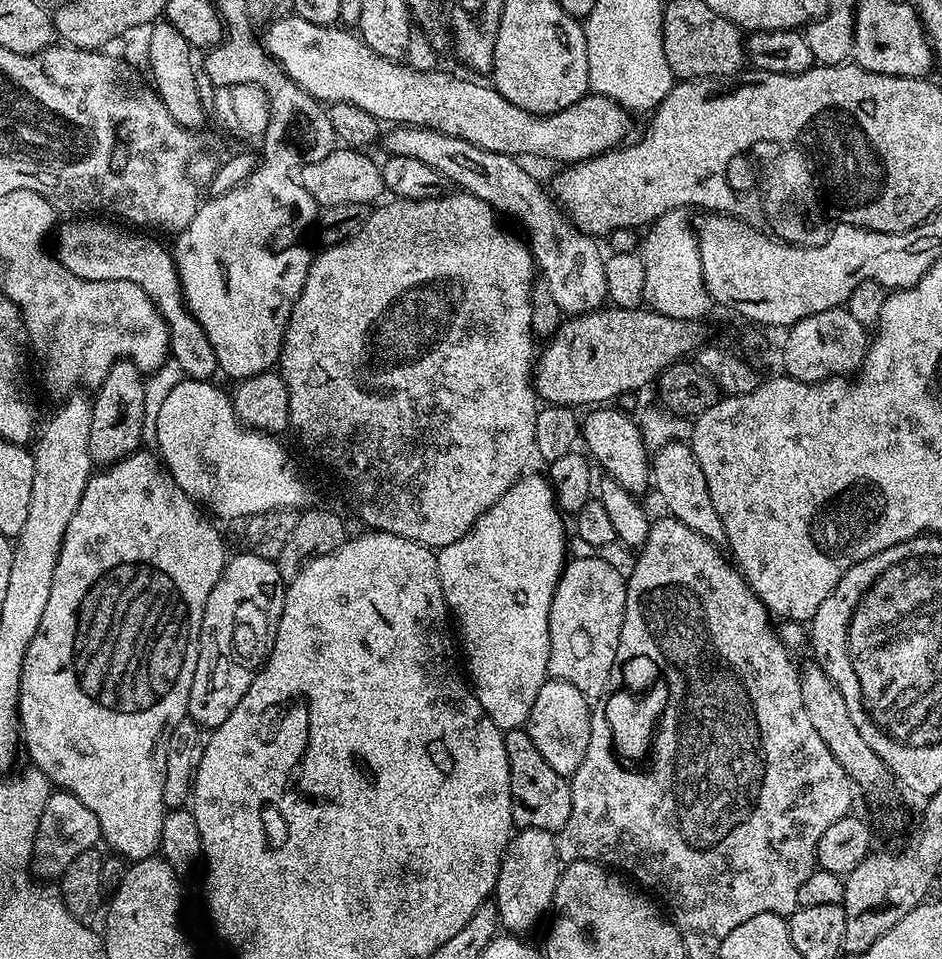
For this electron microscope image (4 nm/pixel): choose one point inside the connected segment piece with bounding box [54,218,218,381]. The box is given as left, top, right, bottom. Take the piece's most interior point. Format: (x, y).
(91, 249)

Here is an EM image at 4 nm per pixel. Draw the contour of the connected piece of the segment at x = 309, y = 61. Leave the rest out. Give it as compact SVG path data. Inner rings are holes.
M291 14L269 23L263 30L262 43L265 50L279 62L280 69L295 84L306 90L306 94L328 106L353 104L366 110L366 114L370 114L377 122L389 120L387 123L392 126L433 128L442 134L474 142L474 146L482 146L482 150L490 150L494 154L520 158L525 152L528 156L557 160L560 166L571 166L579 160L601 156L603 152L621 147L629 139L628 131L632 128L633 117L627 108L605 96L589 94L574 106L559 108L547 116L537 116L534 112L514 106L514 102L510 102L495 86L487 83L484 85L476 80L463 80L460 76L451 76L448 72L440 72L441 70L421 72L419 68L410 67L407 62L382 58L374 54L374 50L370 50L370 46L366 46L366 42L355 31L344 26L306 22L306 18Z

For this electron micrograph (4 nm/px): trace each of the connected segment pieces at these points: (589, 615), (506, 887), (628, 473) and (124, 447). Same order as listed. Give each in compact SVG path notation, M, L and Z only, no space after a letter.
M595 554L590 558L569 559L560 575L554 598L550 602L550 658L548 674L553 680L570 682L583 696L603 697L612 683L612 670L616 667L618 638L622 634L622 618L626 610L627 579L618 574L610 563Z
M525 828L517 831L512 839L508 841L508 848L504 852L504 857L500 860L500 869L496 879L496 890L494 899L496 909L500 915L500 928L508 934L528 934L532 927L553 911L552 899L558 886L558 878L562 871L562 861L558 854L556 836L546 830L534 830Z
M596 406L591 409L588 417L582 420L582 440L588 443L587 451L591 459L599 467L603 468L604 474L614 478L622 486L622 490L631 492L633 496L643 497L643 492L650 488L650 450L644 444L644 435L640 432L640 425L635 419L631 420L624 412L612 408L616 406Z
M120 360L106 374L106 378L95 389L91 397L92 417L90 418L90 458L93 465L117 464L122 458L141 447L144 435L144 382L140 369L130 360Z

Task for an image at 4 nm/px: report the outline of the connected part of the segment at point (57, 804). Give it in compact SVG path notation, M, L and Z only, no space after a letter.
M54 790L48 796L46 806L42 810L42 818L38 822L38 834L34 838L34 850L32 851L32 868L35 875L40 878L59 878L86 850L97 847L101 843L98 818L73 792Z

